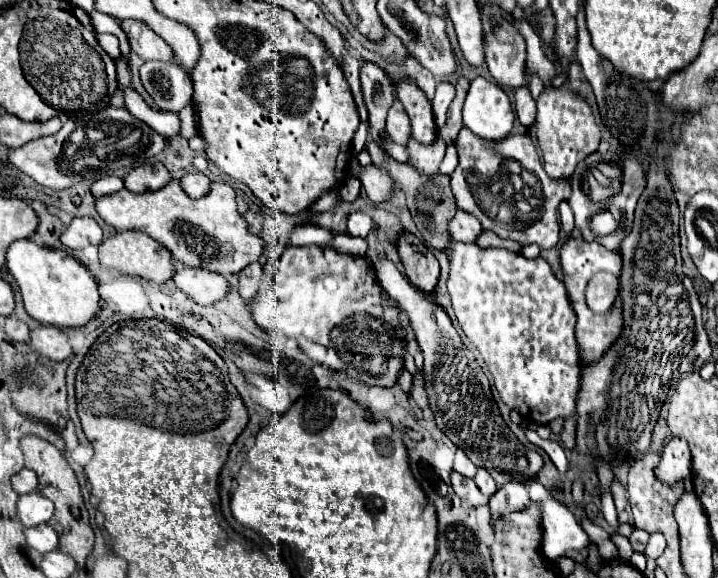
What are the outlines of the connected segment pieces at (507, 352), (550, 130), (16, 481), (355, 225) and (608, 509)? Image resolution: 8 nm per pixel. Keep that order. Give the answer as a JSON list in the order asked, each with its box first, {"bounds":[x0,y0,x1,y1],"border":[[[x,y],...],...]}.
[{"bounds":[447,243,579,425],"border":[[[449,243],[449,279],[447,291],[451,295],[455,317],[467,339],[477,347],[487,363],[495,387],[509,409],[517,409],[523,419],[535,425],[563,417],[575,417],[575,391],[579,389],[579,347],[575,337],[577,315],[569,303],[565,283],[559,281],[551,265],[543,259],[527,259],[521,253],[507,249],[481,249],[475,243]]]},{"bounds":[535,83,601,179],"border":[[[567,83],[563,87],[545,89],[541,93],[541,97],[537,99],[535,127],[537,127],[537,139],[543,153],[543,161],[545,161],[545,171],[555,179],[571,177],[577,163],[583,161],[593,151],[597,151],[601,139],[599,127],[593,119],[589,105],[581,97],[575,97]]]},{"bounds":[13,469,37,495],"border":[[[21,469],[13,477],[13,489],[23,495],[23,493],[33,493],[37,489],[37,475],[31,469]]]},{"bounds":[347,213,373,237],"border":[[[353,213],[349,215],[349,223],[347,223],[347,233],[349,235],[355,235],[355,237],[367,237],[367,233],[371,231],[373,227],[373,221],[369,215],[365,213]]]},{"bounds":[601,491,619,531],"border":[[[601,491],[601,497],[603,497],[603,515],[607,519],[607,523],[617,531],[619,529],[619,517],[617,517],[617,509],[615,509],[615,503],[613,503],[613,495],[607,493],[607,491]]]}]

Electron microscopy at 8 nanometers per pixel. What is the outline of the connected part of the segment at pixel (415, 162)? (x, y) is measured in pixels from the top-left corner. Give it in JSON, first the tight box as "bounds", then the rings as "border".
{"bounds":[405,139,445,177],"border":[[[413,139],[407,143],[405,151],[407,151],[407,157],[409,157],[409,165],[419,173],[419,175],[425,175],[425,177],[431,177],[439,171],[439,165],[445,157],[445,143],[441,139],[435,139],[433,147],[423,147],[421,143],[415,143]]]}

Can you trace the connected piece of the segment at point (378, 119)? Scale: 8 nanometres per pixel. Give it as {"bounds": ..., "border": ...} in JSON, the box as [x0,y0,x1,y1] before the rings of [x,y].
{"bounds":[361,61,395,147],"border":[[[371,61],[361,63],[361,89],[365,105],[369,109],[371,139],[377,141],[381,147],[385,145],[383,119],[387,117],[387,103],[393,103],[395,99],[391,87],[393,87],[391,77],[377,63]]]}

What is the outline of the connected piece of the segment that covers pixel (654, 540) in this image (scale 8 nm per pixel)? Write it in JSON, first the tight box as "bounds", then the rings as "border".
{"bounds":[645,535,665,559],"border":[[[651,535],[647,549],[645,549],[645,557],[647,559],[659,559],[665,551],[665,539],[661,535]]]}

